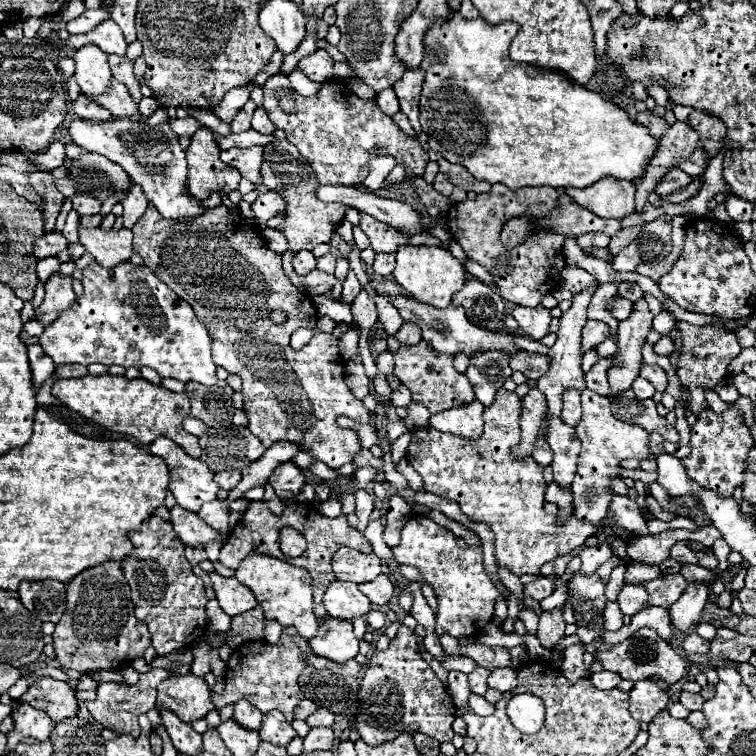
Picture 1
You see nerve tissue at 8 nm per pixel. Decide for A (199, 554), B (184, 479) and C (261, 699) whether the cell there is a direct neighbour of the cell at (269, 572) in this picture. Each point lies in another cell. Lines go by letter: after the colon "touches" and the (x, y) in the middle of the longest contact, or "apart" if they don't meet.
A: apart
B: apart
C: touches (296, 632)

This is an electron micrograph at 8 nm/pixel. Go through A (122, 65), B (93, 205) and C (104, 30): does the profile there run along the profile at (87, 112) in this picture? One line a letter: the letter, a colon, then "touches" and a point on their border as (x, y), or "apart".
A: apart
B: apart
C: apart

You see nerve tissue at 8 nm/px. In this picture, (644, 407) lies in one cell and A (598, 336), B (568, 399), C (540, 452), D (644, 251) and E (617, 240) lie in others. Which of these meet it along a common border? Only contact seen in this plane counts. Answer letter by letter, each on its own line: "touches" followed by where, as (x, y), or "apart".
A: apart
B: apart
C: apart
D: apart
E: apart

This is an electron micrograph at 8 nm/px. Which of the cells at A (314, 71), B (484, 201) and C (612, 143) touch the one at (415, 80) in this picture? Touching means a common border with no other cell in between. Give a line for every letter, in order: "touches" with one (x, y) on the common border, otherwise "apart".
A: apart
B: apart
C: touches (419, 98)

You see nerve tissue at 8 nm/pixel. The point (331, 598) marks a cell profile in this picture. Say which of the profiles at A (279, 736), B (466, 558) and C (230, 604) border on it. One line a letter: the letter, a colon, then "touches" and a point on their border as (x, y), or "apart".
A: apart
B: apart
C: apart

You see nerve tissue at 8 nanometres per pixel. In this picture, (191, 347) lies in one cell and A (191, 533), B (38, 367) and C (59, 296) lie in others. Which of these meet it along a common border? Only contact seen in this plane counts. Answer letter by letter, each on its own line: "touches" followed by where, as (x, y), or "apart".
A: apart
B: touches (47, 354)
C: touches (60, 312)

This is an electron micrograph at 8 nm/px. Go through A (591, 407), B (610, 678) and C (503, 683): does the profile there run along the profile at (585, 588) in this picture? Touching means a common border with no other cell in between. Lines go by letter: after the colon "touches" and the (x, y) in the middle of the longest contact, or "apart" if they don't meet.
A: touches (587, 573)
B: apart
C: apart

